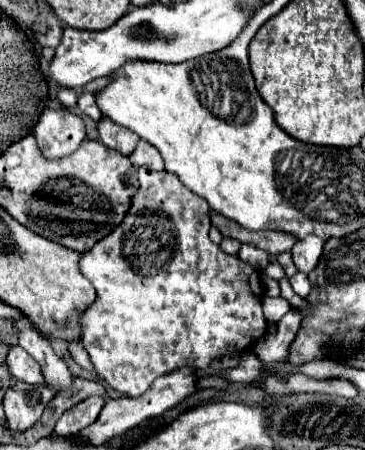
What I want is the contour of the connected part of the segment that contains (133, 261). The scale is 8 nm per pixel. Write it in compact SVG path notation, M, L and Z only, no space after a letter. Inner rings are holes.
M139 169L139 183L139 195L123 223L79 259L81 273L97 291L97 299L81 315L81 343L103 381L131 397L141 397L157 377L177 367L207 369L215 357L239 355L267 331L261 309L261 275L239 257L225 255L209 239L207 201L193 195L167 171Z

